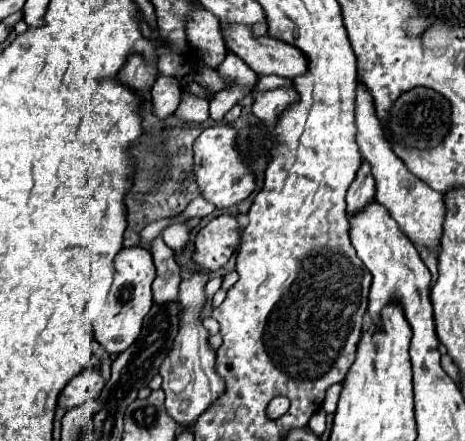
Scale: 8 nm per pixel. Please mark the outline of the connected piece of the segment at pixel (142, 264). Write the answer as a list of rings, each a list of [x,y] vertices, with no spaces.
[[[131,246],[131,248],[123,248],[117,254],[117,258],[115,258],[115,280],[113,280],[113,286],[109,292],[107,310],[93,324],[95,340],[109,354],[121,354],[139,336],[141,326],[143,326],[143,318],[149,314],[149,310],[153,306],[153,296],[151,296],[153,280],[155,280],[155,266],[153,266],[151,252],[147,248]]]

